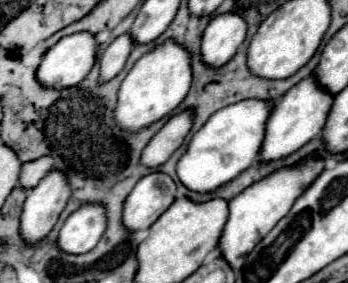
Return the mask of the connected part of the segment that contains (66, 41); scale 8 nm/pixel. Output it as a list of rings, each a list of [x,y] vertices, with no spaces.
[[[78,32],[58,40],[40,60],[36,80],[42,88],[70,88],[86,78],[96,58],[96,40],[90,32]]]

